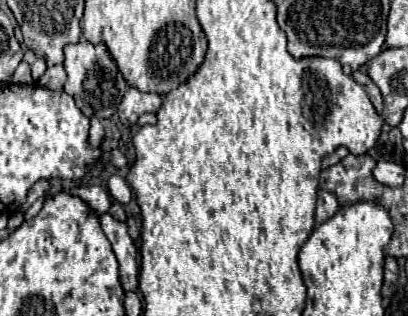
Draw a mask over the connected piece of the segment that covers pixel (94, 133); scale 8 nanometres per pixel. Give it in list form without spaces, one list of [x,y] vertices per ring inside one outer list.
[[[97,117],[90,118],[89,143],[93,148],[99,147],[104,139],[105,131]]]

